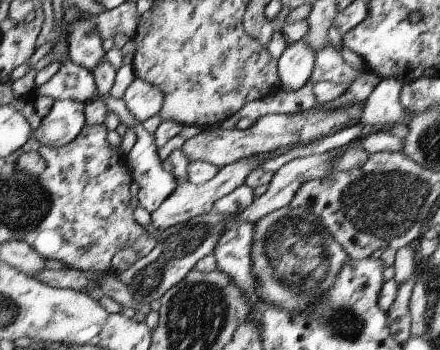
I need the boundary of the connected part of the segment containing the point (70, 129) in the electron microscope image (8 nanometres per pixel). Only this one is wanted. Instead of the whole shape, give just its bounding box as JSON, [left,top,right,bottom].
[32,100,86,148]

